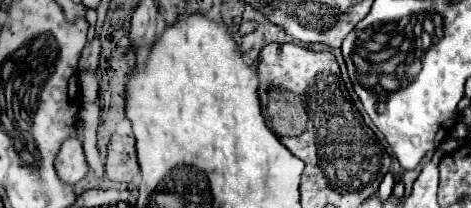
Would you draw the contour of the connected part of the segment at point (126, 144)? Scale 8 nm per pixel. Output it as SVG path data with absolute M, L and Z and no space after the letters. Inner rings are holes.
M113 134L107 146L105 176L113 182L131 182L139 174L135 156L135 138Z

